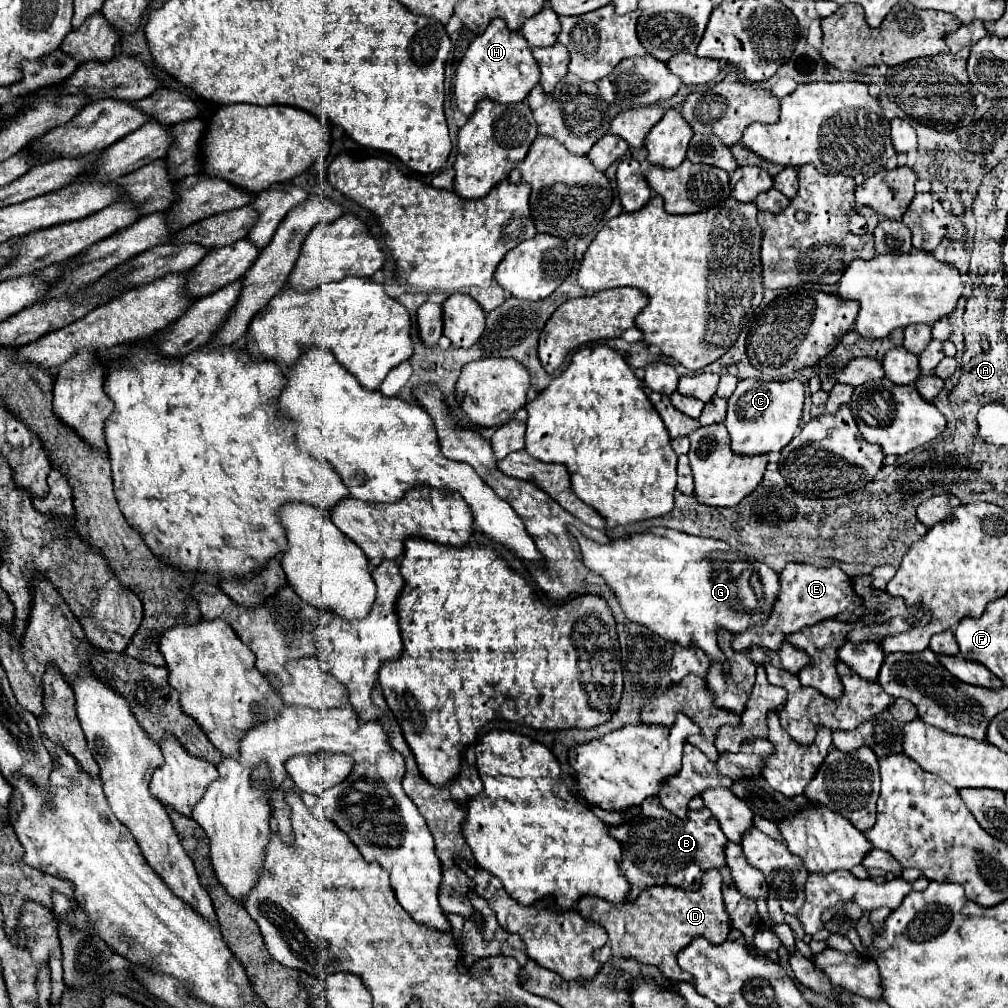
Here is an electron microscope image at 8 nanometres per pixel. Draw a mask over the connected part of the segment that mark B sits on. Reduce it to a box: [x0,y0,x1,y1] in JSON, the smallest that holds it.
[611,799,733,899]

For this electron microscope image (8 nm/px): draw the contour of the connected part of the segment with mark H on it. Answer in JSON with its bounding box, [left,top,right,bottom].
[453,19,539,117]

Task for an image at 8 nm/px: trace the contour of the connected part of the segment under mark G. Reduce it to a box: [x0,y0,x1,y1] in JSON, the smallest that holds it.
[569,527,779,677]

